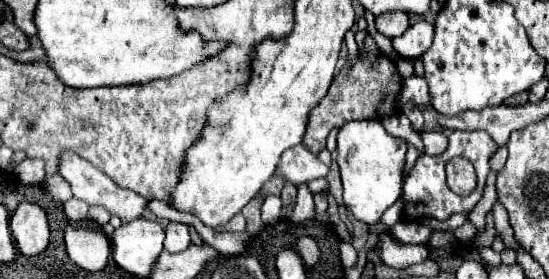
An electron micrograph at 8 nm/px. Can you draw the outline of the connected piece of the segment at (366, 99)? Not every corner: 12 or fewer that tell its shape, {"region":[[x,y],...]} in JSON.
{"region":[[365,39],[369,57],[335,75],[303,143],[325,149],[333,127],[395,113],[401,75]]}

